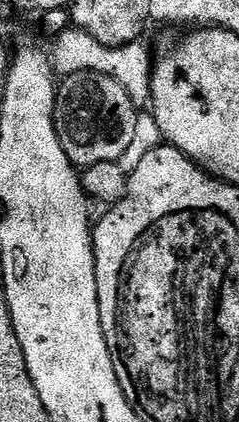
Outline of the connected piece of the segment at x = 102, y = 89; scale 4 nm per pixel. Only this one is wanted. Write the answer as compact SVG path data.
M74 73L71 77L62 77L57 86L54 97L54 130L60 139L60 147L64 147L64 155L68 155L75 167L117 162L132 143L138 115L139 110L135 109L128 91L124 91L124 87L120 87L120 83L109 73Z

